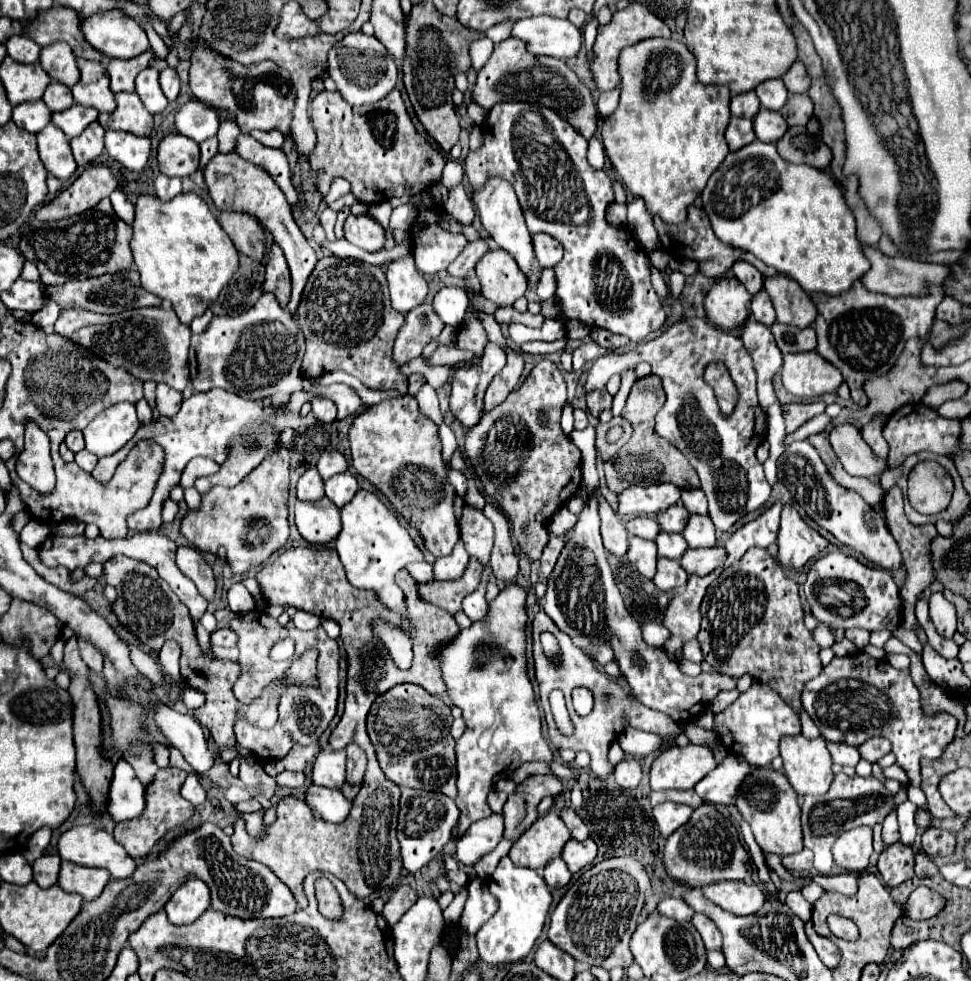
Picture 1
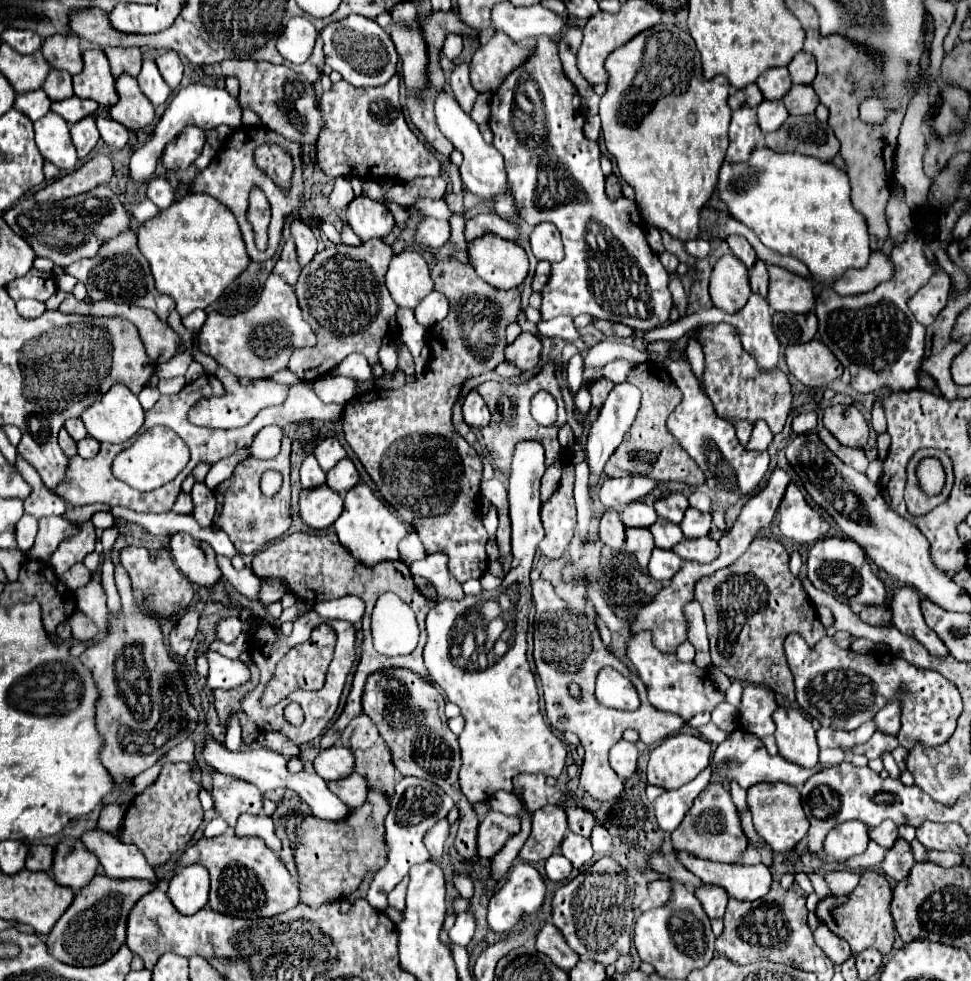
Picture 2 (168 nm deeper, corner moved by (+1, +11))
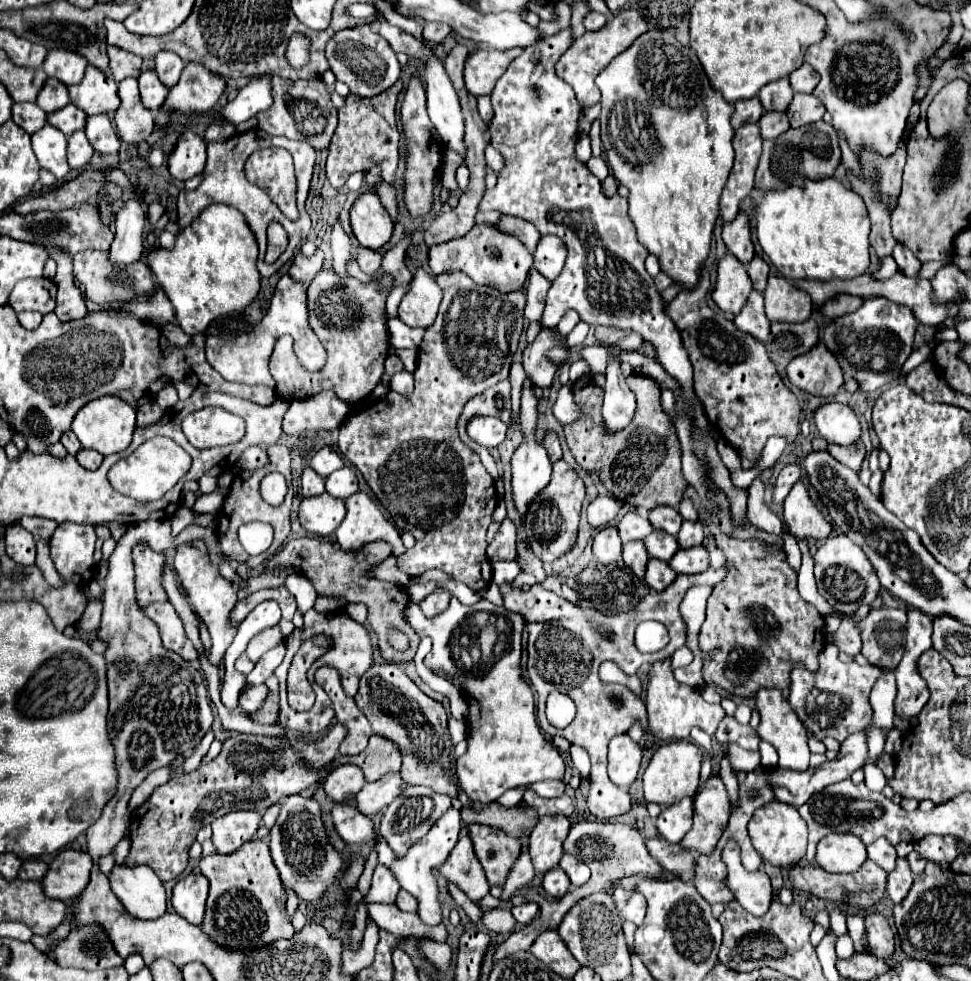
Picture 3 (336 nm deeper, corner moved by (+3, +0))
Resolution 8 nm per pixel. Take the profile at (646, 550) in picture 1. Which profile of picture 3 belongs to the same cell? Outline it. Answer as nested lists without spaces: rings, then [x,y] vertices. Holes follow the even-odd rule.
[[[630,541],[630,545],[624,545],[624,563],[632,569],[632,573],[638,579],[644,579],[648,553],[644,547],[644,541]]]

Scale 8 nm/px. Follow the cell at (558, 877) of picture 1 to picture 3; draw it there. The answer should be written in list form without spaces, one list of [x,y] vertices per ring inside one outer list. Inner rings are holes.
[[[560,867],[556,869],[550,869],[546,875],[544,875],[544,891],[550,895],[550,897],[564,897],[570,889],[570,879],[566,877],[566,873],[562,873]]]

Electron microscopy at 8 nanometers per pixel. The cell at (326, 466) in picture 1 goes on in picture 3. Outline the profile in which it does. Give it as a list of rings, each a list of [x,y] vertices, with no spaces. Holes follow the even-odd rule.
[[[324,447],[324,449],[320,449],[320,451],[312,457],[310,467],[312,467],[320,477],[328,477],[332,471],[342,469],[342,467],[344,467],[344,461],[340,459],[340,455],[338,455],[334,449]]]

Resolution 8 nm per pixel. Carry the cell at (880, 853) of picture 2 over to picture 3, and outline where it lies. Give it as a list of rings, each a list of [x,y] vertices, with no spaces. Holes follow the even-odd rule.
[[[866,859],[864,865],[856,873],[848,873],[848,875],[828,873],[818,865],[796,865],[796,867],[790,869],[788,877],[790,877],[790,883],[792,883],[794,889],[812,893],[812,895],[822,897],[822,899],[856,903],[862,909],[868,909],[874,903],[878,903],[884,897],[884,891],[886,891],[886,871],[882,867],[878,867],[874,861],[870,861],[870,859]]]

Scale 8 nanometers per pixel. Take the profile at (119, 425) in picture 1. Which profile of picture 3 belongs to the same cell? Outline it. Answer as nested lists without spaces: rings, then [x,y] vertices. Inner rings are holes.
[[[106,395],[106,397],[90,401],[88,405],[84,405],[78,411],[78,415],[74,417],[74,423],[72,423],[72,431],[78,435],[82,447],[94,449],[102,455],[126,451],[132,443],[134,429],[136,429],[136,409],[130,407],[124,399],[120,399],[116,395]]]

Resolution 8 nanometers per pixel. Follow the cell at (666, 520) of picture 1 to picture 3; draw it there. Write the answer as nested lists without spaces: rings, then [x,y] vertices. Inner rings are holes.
[[[656,507],[656,509],[650,511],[650,523],[658,531],[666,531],[670,535],[678,535],[680,525],[682,525],[682,517],[680,517],[680,513],[676,509]]]

